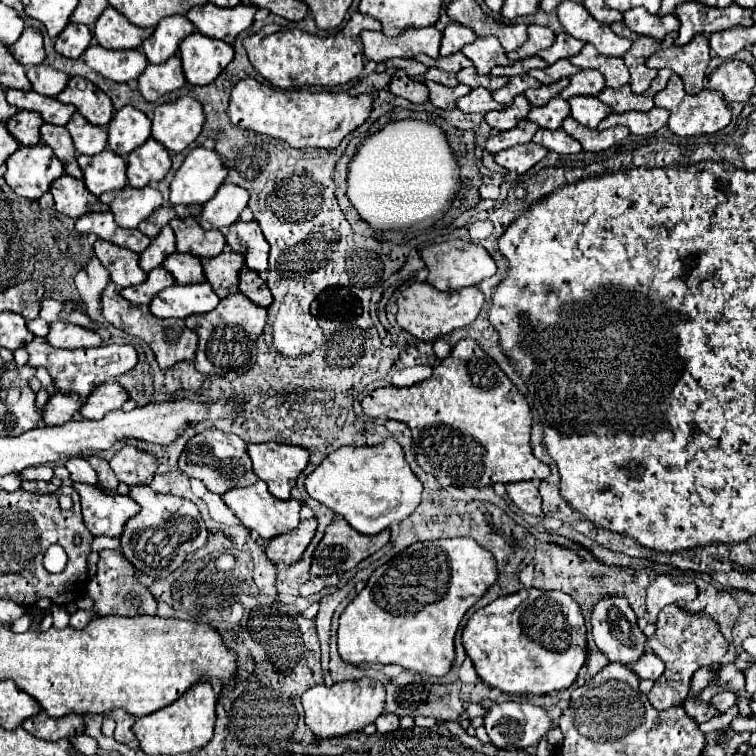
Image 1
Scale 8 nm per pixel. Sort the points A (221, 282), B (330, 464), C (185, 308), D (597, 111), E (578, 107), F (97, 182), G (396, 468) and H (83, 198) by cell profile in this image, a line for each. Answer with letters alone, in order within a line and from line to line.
A
B G
C
D E
F
H

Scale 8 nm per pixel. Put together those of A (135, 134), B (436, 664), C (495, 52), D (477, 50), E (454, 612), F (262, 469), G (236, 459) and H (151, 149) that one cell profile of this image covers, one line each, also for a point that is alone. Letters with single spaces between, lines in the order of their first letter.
A
B E
C D
F
G
H

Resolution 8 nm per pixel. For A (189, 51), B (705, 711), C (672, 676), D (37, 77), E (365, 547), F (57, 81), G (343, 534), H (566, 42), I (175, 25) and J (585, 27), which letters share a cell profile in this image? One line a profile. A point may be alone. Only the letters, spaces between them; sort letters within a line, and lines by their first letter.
A
B
C
D F
E G
H
I
J

